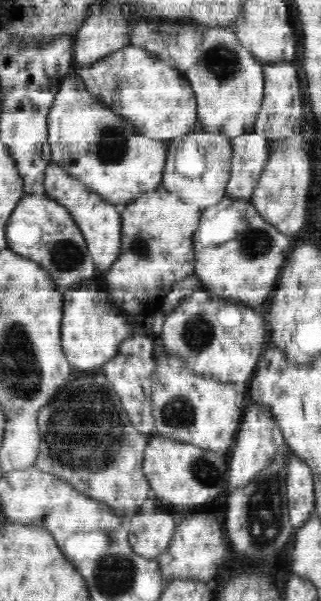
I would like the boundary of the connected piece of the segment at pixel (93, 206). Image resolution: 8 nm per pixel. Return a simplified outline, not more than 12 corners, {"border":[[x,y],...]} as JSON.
{"border":[[53,161],[44,195],[83,232],[98,272],[122,254],[123,205],[90,191]]}

